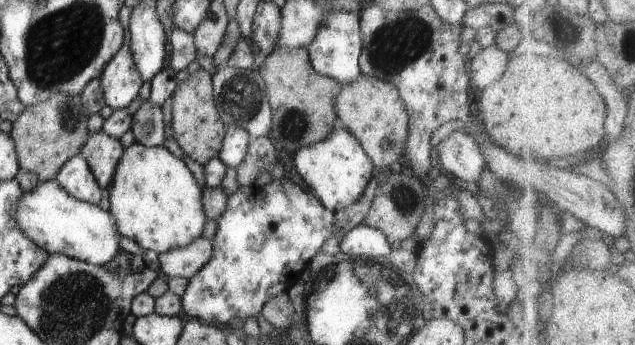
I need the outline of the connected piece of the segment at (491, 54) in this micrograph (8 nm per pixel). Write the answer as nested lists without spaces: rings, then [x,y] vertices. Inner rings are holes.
[[[496,45],[483,48],[481,53],[472,57],[468,56],[466,66],[471,85],[478,90],[483,90],[498,81],[506,71],[510,56]]]

